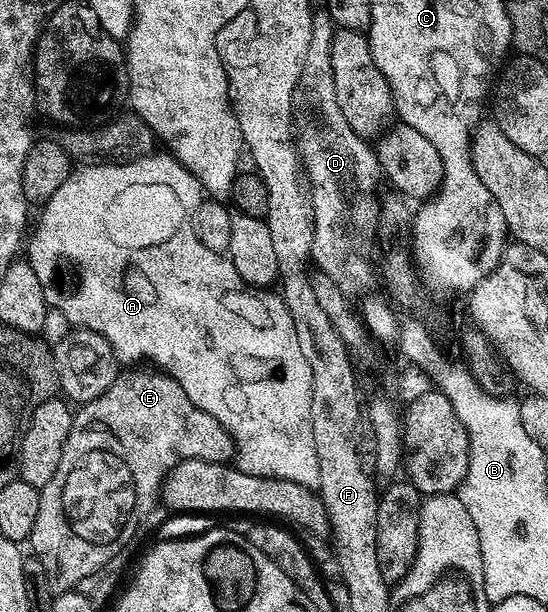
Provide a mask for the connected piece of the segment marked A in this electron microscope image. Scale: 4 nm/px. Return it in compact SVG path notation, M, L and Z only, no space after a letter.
M171 155L164 157L153 156L151 159L128 159L125 165L104 165L108 163L88 163L85 169L77 168L69 173L66 183L54 191L54 195L49 201L45 201L42 206L44 214L40 217L40 237L29 236L26 241L26 260L30 267L34 267L34 275L46 287L51 286L51 281L56 277L56 257L64 256L76 259L80 267L80 287L76 294L59 293L52 287L45 288L44 298L48 300L49 306L58 308L64 312L65 322L76 327L85 327L108 333L112 341L116 341L117 349L124 353L124 363L131 362L135 357L153 357L158 361L163 372L179 384L181 381L182 391L186 395L192 393L190 399L206 415L214 415L218 423L232 436L235 456L240 456L238 468L244 473L249 473L255 477L277 477L293 481L299 485L316 487L319 483L318 471L318 451L315 450L314 431L312 430L312 394L288 393L288 373L307 374L310 369L310 362L302 348L300 334L297 333L295 325L292 324L292 316L286 307L283 296L279 292L261 291L253 287L238 275L234 263L225 254L210 251L198 239L194 231L192 222L192 209L188 200L192 197L192 192L197 192L198 186L195 177L187 169L181 167L179 161Z

